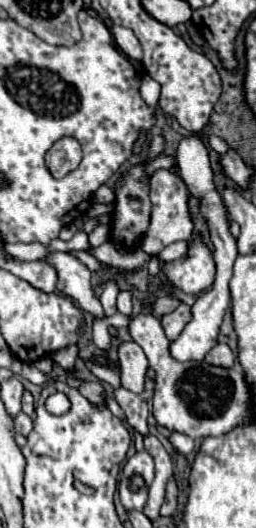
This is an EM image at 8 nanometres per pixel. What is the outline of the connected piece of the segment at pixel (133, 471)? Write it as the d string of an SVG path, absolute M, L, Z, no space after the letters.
M141 450L127 460L121 472L119 498L125 510L143 510L147 502L147 492L153 482L153 458Z

